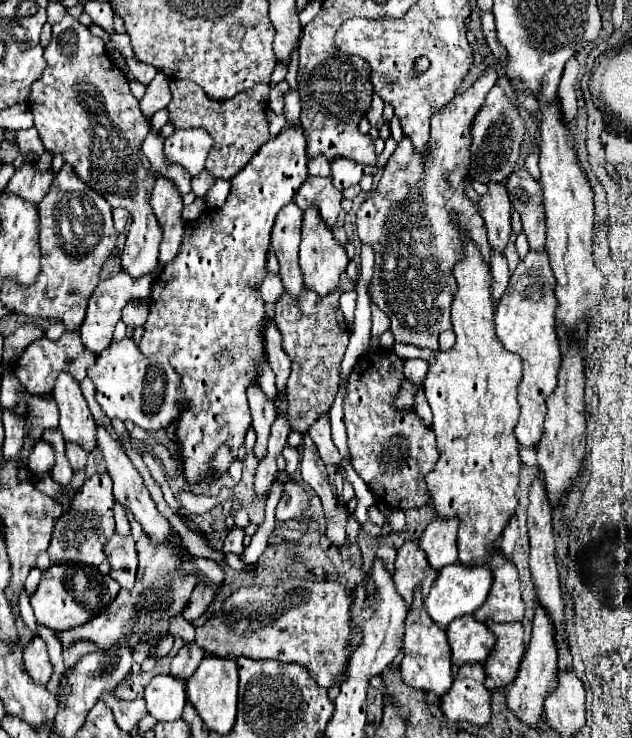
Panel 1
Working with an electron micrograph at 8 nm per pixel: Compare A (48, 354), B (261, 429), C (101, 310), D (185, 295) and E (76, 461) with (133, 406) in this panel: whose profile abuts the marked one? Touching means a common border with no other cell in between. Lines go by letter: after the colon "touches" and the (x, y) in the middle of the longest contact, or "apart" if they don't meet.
A: touches (91, 365)
B: apart
C: touches (105, 347)
D: touches (176, 373)
E: apart

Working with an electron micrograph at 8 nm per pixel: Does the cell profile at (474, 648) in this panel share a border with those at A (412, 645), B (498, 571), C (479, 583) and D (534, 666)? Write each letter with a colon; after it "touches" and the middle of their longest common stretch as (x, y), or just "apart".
A: touches (449, 647)
B: touches (478, 620)
C: touches (458, 617)
D: apart

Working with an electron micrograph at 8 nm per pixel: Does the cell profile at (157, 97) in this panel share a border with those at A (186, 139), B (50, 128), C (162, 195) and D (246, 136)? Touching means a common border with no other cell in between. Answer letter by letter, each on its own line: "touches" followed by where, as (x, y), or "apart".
A: apart
B: touches (142, 112)
C: apart
D: touches (170, 95)

